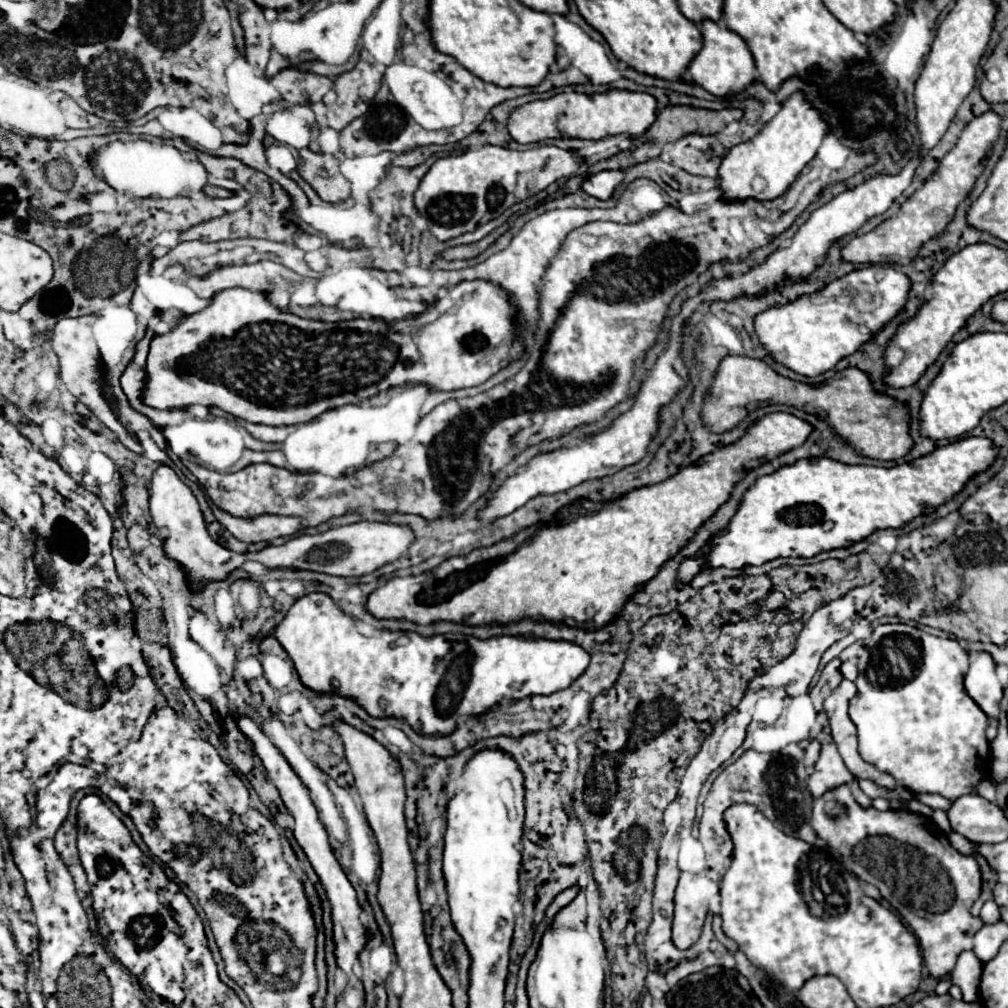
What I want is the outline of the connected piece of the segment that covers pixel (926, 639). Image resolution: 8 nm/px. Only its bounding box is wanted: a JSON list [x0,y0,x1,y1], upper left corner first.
[849,624,991,800]

